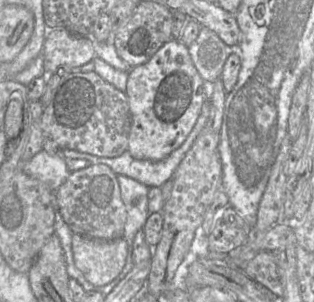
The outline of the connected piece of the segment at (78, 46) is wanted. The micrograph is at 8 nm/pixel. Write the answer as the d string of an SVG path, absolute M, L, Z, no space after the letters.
M49 29L42 48L45 73L54 74L63 67L76 68L93 61L94 41L64 29Z

